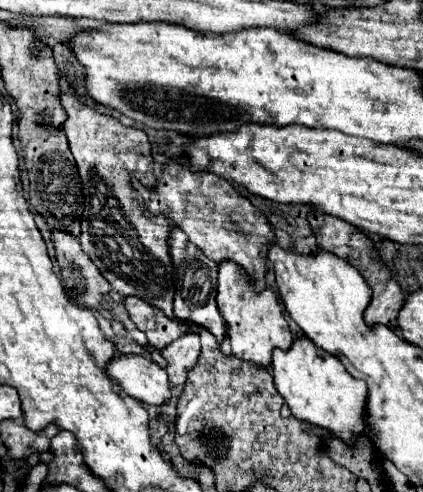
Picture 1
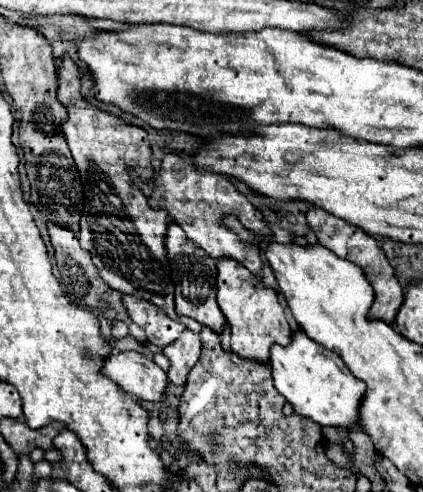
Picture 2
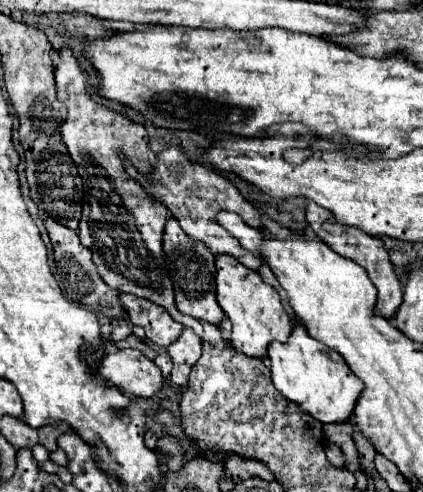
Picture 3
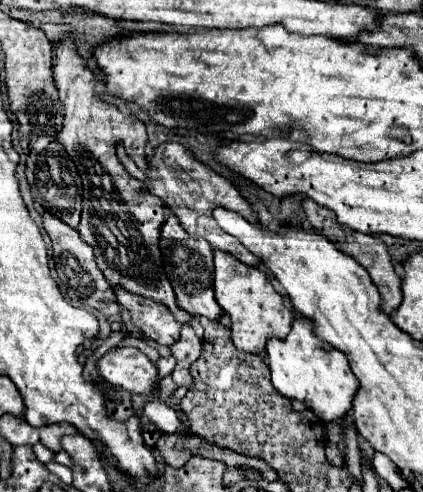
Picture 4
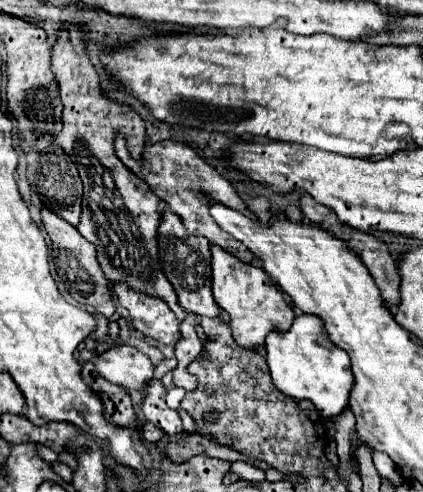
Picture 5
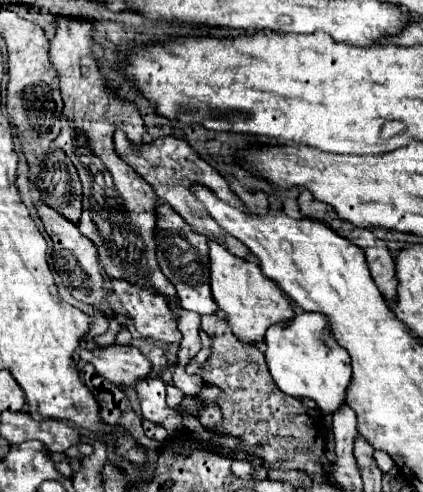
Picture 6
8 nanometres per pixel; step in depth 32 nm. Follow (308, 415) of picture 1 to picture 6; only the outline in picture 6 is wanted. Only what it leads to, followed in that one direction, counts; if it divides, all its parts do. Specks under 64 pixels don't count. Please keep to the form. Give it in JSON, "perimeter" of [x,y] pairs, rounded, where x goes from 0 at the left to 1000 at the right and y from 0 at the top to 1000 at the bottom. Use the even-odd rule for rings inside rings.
{"perimeter":[[[704,634],[681,654],[657,654],[634,667],[629,695],[629,740],[657,789],[671,801],[690,801],[700,809],[738,809],[752,829],[771,841],[799,833],[813,821],[813,797],[823,772],[832,764],[827,720],[809,707],[790,679],[780,675],[780,699],[766,695],[766,679],[775,675],[775,654],[752,634]]]}

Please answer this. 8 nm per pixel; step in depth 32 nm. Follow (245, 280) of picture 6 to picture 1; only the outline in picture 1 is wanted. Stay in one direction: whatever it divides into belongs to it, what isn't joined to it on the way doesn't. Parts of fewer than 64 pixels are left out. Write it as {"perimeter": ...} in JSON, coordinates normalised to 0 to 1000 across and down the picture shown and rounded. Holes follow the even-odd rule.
{"perimeter":[[[548,528],[520,533],[515,537],[515,630],[530,642],[534,659],[539,659],[539,675],[544,675],[544,699],[548,699],[548,720],[600,736],[610,744],[638,744],[638,728],[643,728],[643,707],[686,707],[690,699],[690,675],[681,667],[681,654],[671,646],[671,630],[657,618],[657,606],[648,598],[648,589],[624,585],[624,589],[605,589],[596,581],[596,569],[586,561],[586,553],[563,541]]]}

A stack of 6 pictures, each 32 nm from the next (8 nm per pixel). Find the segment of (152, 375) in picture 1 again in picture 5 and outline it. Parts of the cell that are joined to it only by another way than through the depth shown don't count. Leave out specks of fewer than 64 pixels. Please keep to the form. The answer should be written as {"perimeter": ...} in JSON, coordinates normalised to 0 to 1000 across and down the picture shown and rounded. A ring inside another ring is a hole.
{"perimeter":[[[265,703],[241,720],[222,715],[208,732],[241,768],[293,785],[298,793],[336,793],[364,756],[359,736],[312,703]]]}

